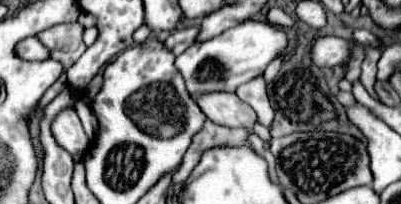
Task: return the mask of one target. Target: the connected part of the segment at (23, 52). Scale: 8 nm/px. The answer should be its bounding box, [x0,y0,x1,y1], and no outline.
[16,37,48,61]

